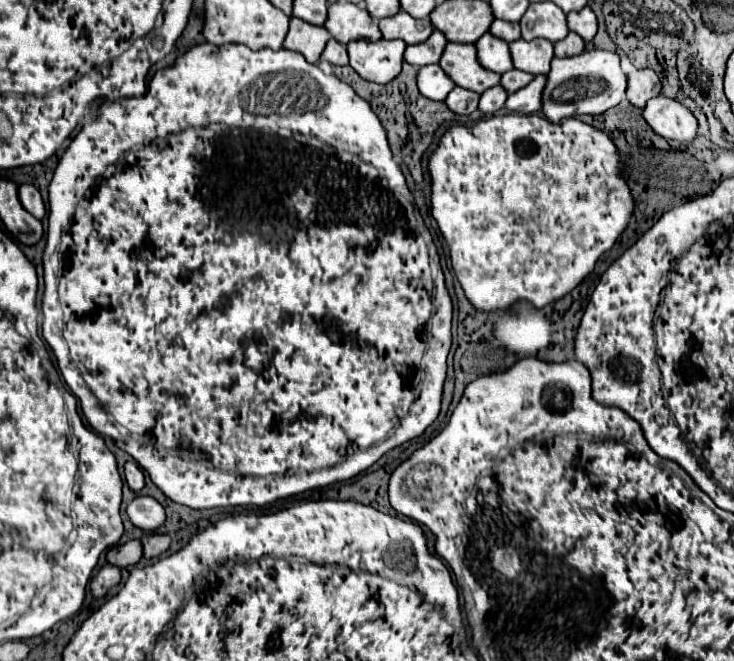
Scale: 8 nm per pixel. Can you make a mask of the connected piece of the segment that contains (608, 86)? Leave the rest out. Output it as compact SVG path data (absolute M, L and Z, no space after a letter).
M588 49L576 57L564 57L564 59L554 57L552 69L548 73L548 83L542 93L542 109L552 123L582 113L600 115L606 109L616 107L626 97L626 87L628 87L628 77L620 67L620 57L616 51Z

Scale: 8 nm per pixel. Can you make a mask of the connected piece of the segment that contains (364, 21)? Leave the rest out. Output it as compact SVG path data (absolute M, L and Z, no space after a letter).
M332 3L324 27L340 43L356 39L368 39L368 41L382 39L382 33L372 15L354 3Z

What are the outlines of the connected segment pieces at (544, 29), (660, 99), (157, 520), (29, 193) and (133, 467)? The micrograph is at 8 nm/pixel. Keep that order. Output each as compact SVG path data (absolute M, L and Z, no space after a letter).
M550 1L532 3L526 15L520 19L522 39L550 39L552 43L564 39L568 35L568 23L562 9Z
M658 95L650 99L642 115L646 123L664 139L690 143L696 137L696 131L698 131L696 117L688 107L684 107L676 99Z
M138 495L138 497L128 505L126 513L128 513L130 521L132 521L136 527L144 529L144 531L156 531L156 529L164 523L164 519L166 519L164 507L162 507L156 499L152 499L152 497L148 497L148 495Z
M22 185L18 189L18 197L20 197L20 203L22 207L32 213L36 219L44 219L46 217L46 207L44 207L44 201L42 201L42 195L40 191L34 187L34 185Z
M128 461L124 465L124 475L126 475L126 481L128 481L132 491L138 493L144 487L144 473L142 473L142 469L134 461Z

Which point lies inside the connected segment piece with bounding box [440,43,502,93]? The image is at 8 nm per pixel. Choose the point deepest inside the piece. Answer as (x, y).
(460, 60)

